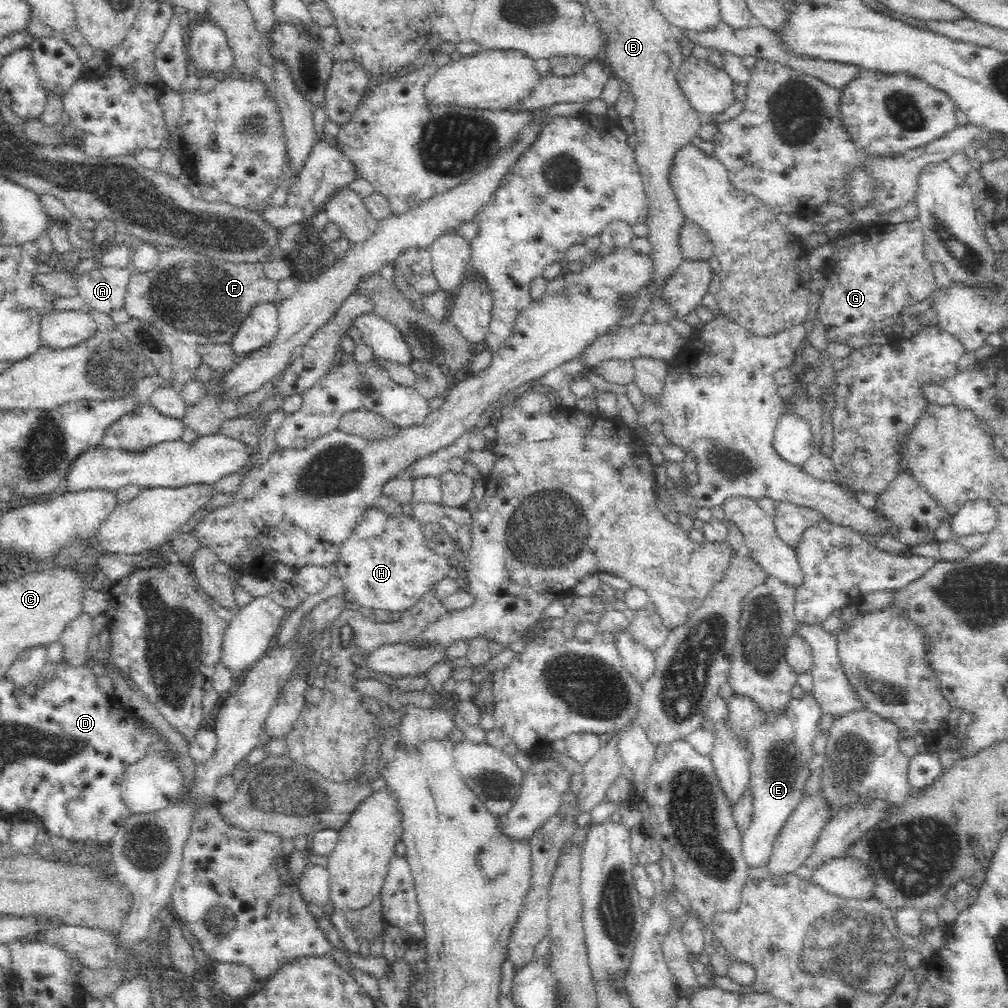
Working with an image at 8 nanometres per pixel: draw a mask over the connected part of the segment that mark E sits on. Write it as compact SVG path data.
M807 694L801 699L794 698L790 706L786 707L786 712L782 716L778 716L772 724L763 724L757 715L754 703L749 698L740 695L730 697L730 711L734 715L732 722L736 725L736 729L742 730L742 733L751 738L752 749L754 749L754 764L749 780L752 791L754 791L754 810L752 820L746 825L741 834L741 851L749 868L762 868L768 862L773 840L778 834L782 823L790 816L794 806L805 795L804 781L810 776L807 764L810 758L814 756L811 747L817 736L816 725L822 712L817 701Z

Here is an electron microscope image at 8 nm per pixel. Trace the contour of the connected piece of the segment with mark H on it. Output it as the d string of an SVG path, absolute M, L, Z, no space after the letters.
M375 508L370 509L358 524L354 536L342 546L340 558L336 562L335 568L340 573L344 585L342 598L345 602L393 613L414 606L431 584L446 577L451 568L448 560L432 552L423 540L420 522L412 516L400 514L392 517L378 512Z

